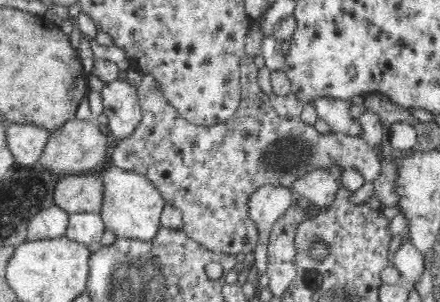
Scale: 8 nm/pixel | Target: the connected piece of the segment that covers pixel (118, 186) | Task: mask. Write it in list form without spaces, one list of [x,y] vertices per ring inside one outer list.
[[[114,165],[104,170],[102,183],[104,197],[99,214],[105,229],[113,231],[117,238],[134,238],[143,242],[154,239],[160,229],[161,213],[166,204],[156,186],[143,175]]]

